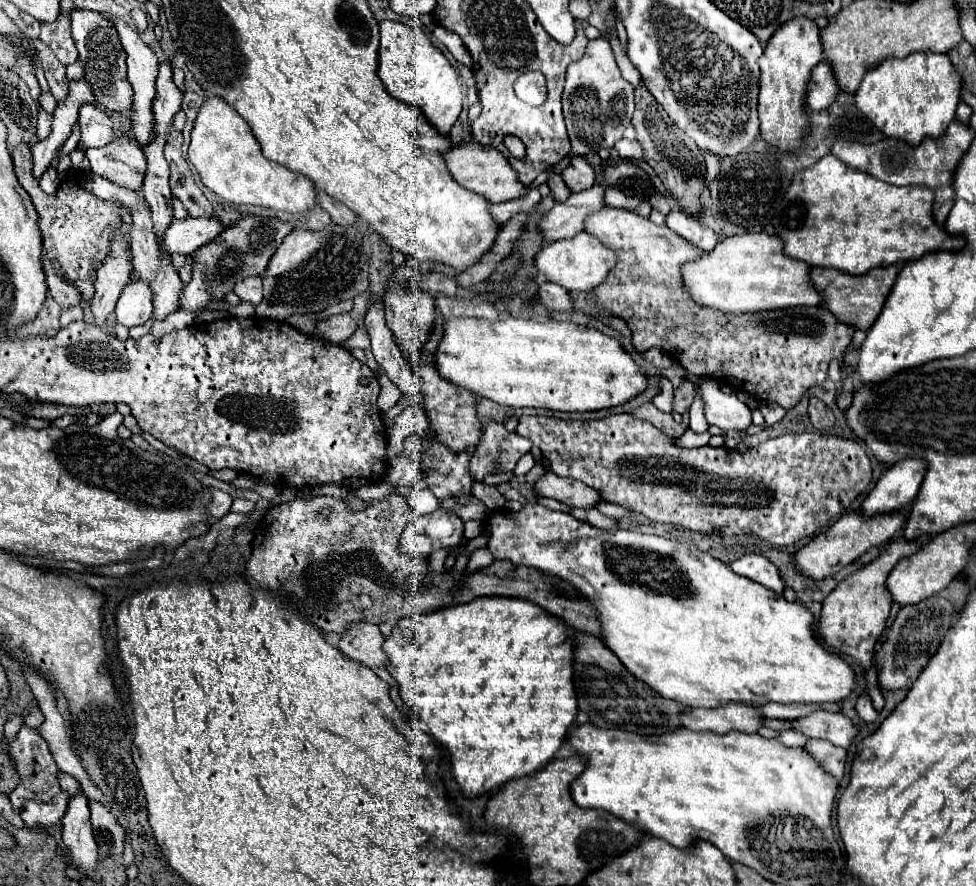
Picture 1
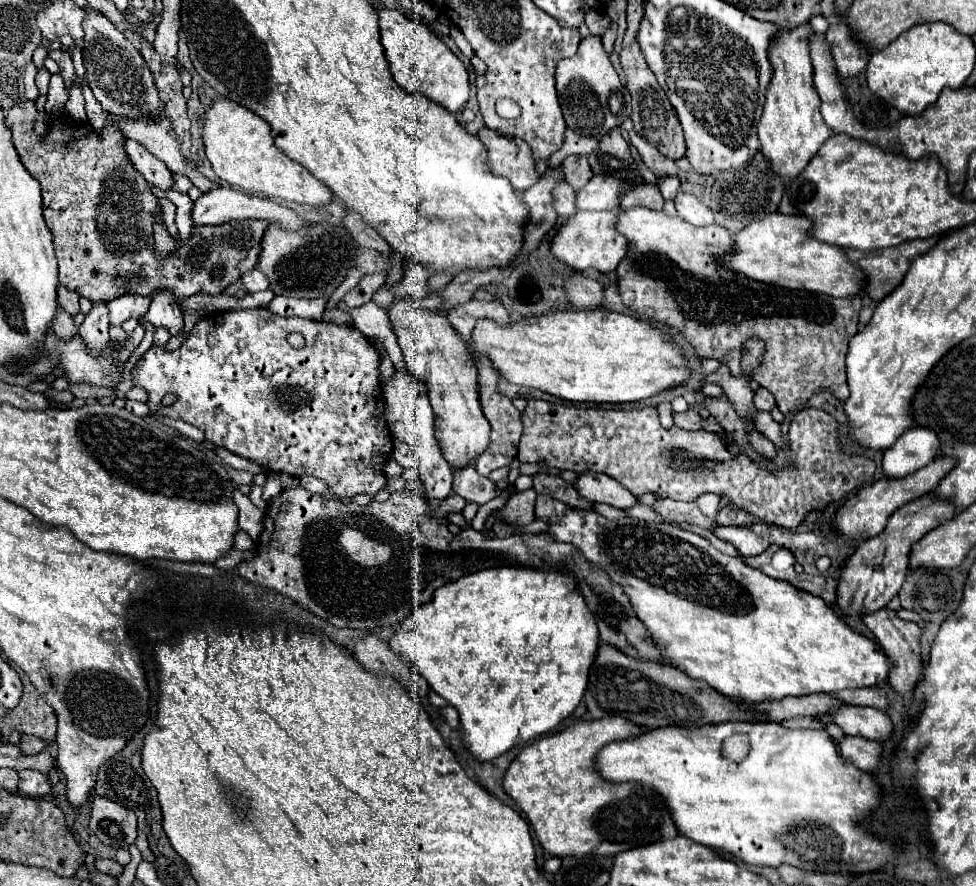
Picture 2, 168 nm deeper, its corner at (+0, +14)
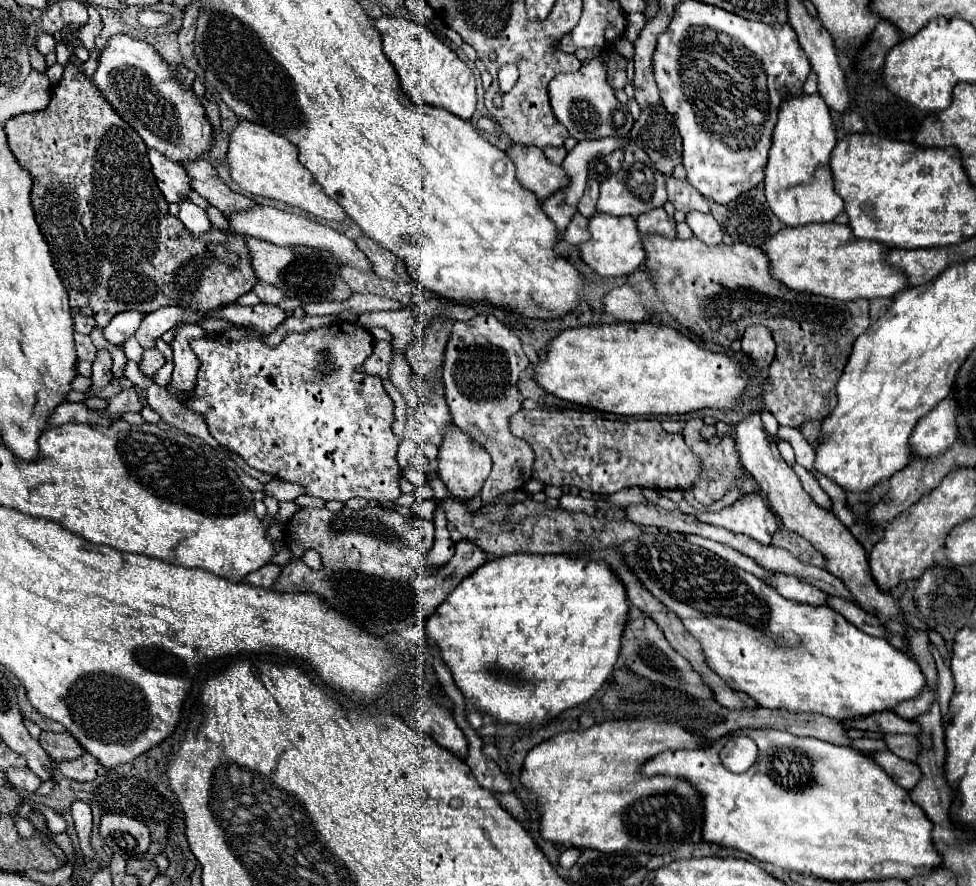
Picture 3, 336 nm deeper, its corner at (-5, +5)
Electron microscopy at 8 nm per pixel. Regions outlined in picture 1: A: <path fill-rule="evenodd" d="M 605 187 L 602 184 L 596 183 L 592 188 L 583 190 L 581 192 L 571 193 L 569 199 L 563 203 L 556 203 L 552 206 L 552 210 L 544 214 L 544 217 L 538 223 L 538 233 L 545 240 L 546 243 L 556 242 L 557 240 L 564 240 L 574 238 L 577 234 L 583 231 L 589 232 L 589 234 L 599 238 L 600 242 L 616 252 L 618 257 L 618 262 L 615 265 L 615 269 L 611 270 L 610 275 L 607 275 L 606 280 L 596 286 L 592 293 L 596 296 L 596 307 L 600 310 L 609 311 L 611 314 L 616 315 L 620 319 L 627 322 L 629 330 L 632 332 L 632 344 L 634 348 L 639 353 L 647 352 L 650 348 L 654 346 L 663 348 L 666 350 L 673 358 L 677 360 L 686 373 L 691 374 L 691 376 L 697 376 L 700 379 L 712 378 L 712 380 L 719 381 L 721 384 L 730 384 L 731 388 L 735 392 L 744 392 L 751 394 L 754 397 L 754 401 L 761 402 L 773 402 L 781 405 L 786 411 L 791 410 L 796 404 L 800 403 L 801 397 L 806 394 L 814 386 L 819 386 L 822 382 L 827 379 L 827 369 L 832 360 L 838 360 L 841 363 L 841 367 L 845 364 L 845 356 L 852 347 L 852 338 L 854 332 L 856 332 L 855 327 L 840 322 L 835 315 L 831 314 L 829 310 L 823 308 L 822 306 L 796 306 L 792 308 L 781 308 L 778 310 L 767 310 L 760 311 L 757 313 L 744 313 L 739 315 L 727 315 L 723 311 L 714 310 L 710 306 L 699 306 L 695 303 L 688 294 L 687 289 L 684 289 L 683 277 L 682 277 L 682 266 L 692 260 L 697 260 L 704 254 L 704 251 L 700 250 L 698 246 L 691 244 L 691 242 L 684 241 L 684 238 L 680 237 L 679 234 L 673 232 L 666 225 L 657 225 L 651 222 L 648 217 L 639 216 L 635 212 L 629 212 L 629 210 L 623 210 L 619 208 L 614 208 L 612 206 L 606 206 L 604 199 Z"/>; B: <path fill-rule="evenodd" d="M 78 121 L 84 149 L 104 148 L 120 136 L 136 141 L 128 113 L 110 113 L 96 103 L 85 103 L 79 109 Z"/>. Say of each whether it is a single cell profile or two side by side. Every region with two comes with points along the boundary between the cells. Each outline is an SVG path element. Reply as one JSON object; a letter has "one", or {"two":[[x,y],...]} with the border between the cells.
{"A":{"two":[[605,204],[584,221],[584,230]]},"B":"one"}

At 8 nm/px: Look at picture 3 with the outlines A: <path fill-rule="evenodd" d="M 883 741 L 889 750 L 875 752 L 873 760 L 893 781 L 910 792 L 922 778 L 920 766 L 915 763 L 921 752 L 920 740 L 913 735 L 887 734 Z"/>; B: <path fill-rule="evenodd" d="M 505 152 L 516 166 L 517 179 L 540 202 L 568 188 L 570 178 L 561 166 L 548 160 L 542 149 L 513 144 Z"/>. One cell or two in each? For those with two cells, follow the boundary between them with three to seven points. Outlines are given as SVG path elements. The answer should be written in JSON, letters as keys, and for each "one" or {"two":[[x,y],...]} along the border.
{"A":{"two":[[888,750],[901,757],[914,762]]},"B":"one"}

